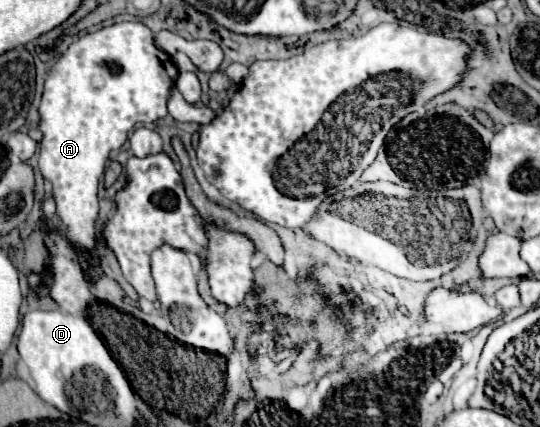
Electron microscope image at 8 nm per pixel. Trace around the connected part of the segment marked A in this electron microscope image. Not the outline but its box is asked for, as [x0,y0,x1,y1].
[38,21,178,249]

